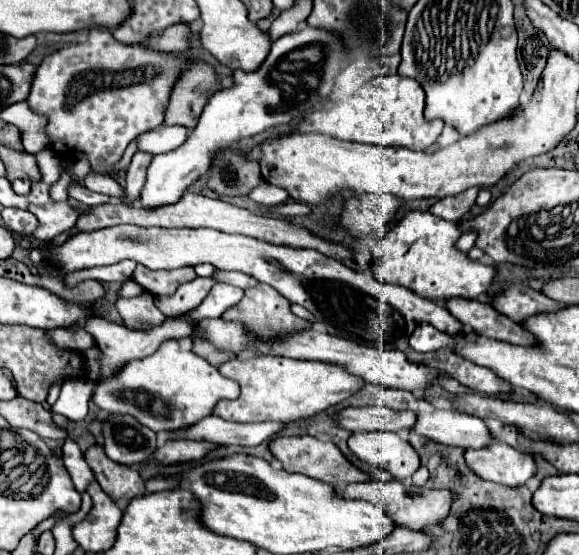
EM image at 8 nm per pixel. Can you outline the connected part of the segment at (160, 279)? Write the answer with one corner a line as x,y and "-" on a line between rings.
136,266
132,280
138,282
146,292
154,296
172,296
174,290
196,278
196,272
192,266
182,266
178,270
150,270
146,266

